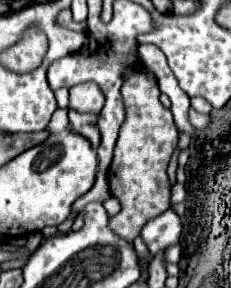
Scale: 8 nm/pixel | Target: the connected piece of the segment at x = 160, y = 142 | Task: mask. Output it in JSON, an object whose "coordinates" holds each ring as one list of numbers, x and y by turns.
{"coordinates":[[131,73,121,89,127,109,127,125,121,125,117,153,107,171,109,189,111,195,121,201,121,213,111,217,109,225,113,231,117,231,117,235,133,241,147,221,171,207,171,183,167,177,167,165,173,149,177,147,177,127,173,123,171,111,161,105,161,91,153,79,147,79,143,73]]}

